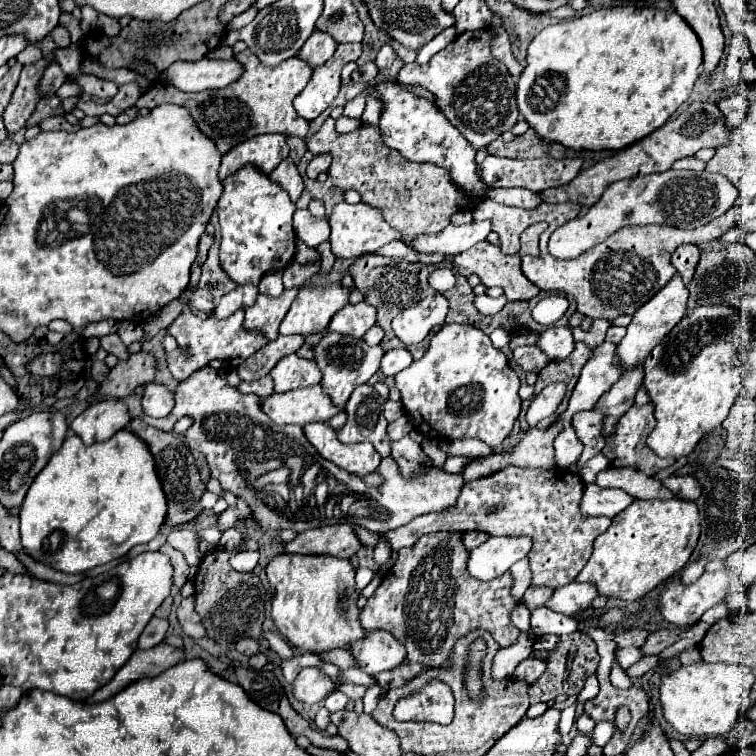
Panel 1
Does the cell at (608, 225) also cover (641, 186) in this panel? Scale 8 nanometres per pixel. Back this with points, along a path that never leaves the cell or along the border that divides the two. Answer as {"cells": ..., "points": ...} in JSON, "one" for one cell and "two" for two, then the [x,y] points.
{"cells":"one","points":[[622,205]]}

